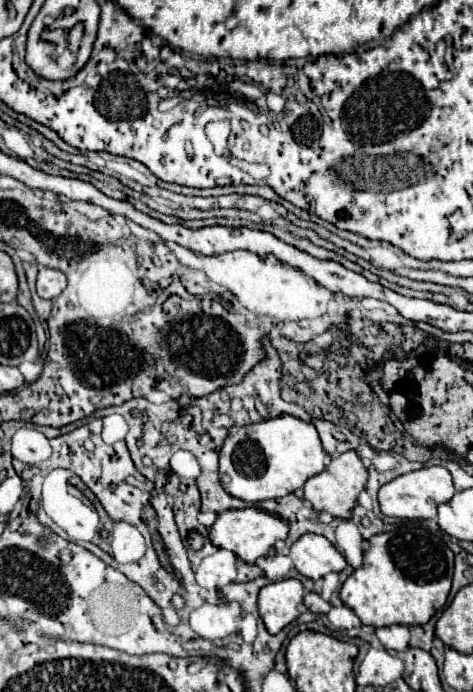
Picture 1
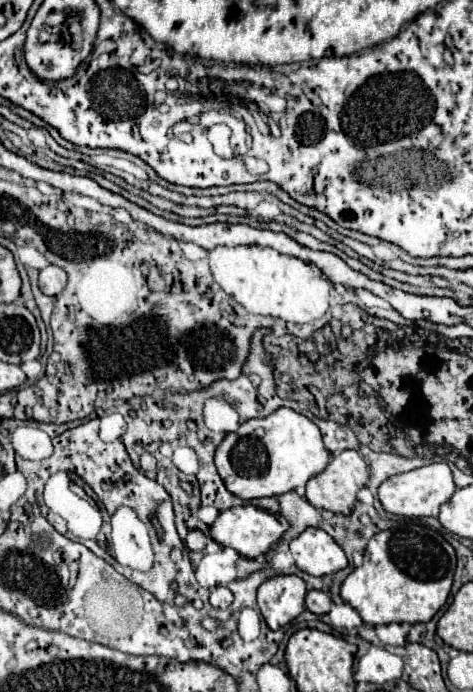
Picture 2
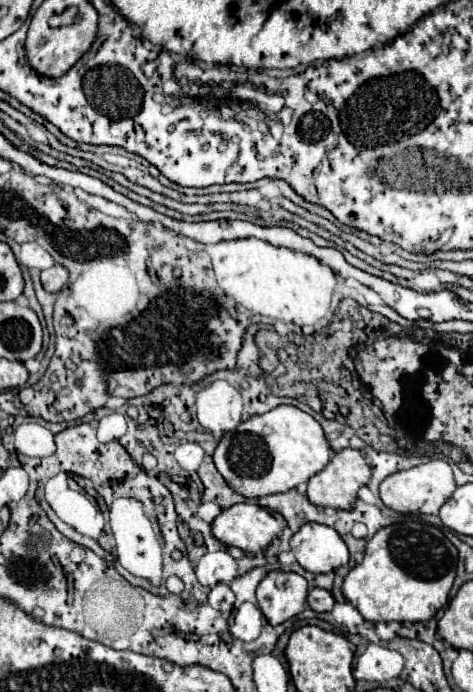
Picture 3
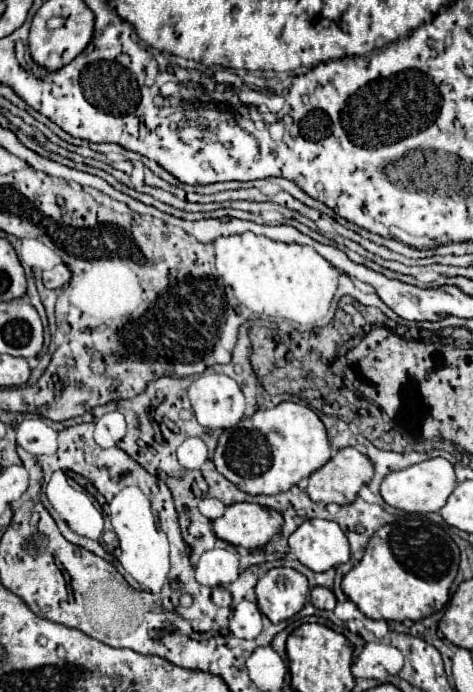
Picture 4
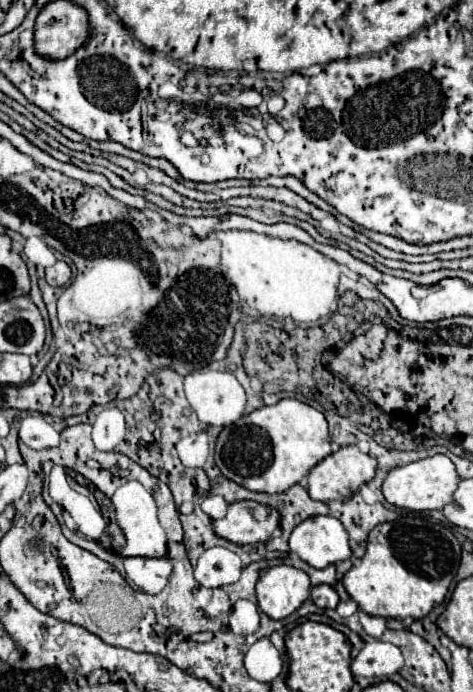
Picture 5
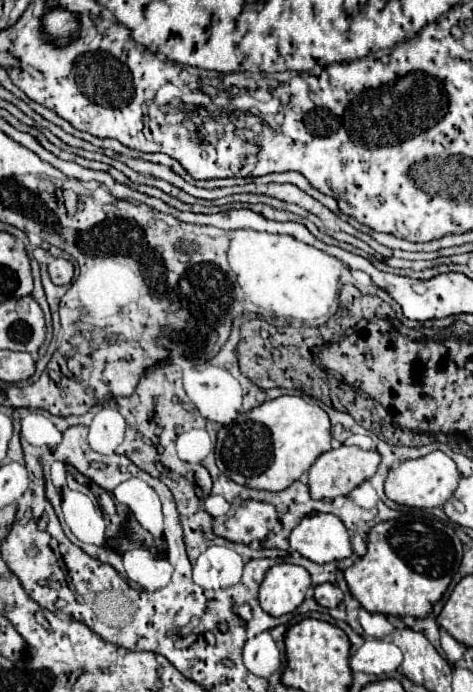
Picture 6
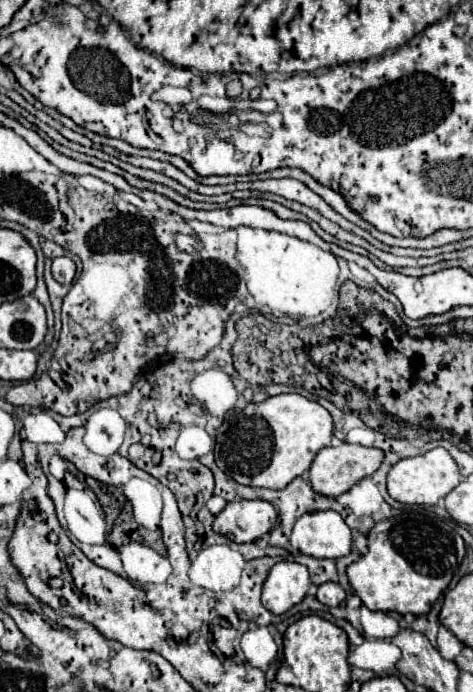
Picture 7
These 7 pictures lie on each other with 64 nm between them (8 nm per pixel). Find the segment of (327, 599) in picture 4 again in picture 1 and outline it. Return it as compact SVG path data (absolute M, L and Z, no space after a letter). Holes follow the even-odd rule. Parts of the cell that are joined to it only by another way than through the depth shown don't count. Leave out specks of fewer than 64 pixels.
M308 592L306 596L304 596L304 604L306 604L306 608L310 610L310 612L314 612L314 614L326 614L332 606L330 606L330 602L326 602L320 594L316 594L316 592Z

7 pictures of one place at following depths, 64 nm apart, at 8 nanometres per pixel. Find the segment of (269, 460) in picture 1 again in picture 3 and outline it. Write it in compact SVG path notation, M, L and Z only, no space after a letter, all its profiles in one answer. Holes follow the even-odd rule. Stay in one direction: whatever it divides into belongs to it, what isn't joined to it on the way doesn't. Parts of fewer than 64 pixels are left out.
M276 406L266 414L240 422L234 432L226 432L214 452L214 464L224 480L242 496L258 498L288 492L308 482L332 456L320 422L298 406Z

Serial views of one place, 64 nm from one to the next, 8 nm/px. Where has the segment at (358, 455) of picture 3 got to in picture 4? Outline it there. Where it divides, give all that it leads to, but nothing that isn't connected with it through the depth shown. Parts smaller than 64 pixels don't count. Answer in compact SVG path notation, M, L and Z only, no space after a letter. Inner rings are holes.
M340 448L334 458L310 474L306 492L314 502L350 504L372 476L374 464L366 454L356 448Z

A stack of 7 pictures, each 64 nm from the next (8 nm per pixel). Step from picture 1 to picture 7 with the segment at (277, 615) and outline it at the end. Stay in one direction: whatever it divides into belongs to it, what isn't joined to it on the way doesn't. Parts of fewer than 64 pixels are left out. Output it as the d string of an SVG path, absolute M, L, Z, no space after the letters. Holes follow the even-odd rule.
M278 562L264 582L262 604L274 614L282 614L306 596L308 586L310 576L306 566L298 562Z

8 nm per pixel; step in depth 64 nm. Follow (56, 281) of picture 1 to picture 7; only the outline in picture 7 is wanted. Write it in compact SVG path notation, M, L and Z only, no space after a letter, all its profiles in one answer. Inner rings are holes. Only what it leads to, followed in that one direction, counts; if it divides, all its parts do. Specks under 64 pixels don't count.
M68 256L54 258L52 260L52 274L54 274L54 278L60 284L70 286L74 282L74 276L76 276L76 264L74 264L74 260L68 258Z

